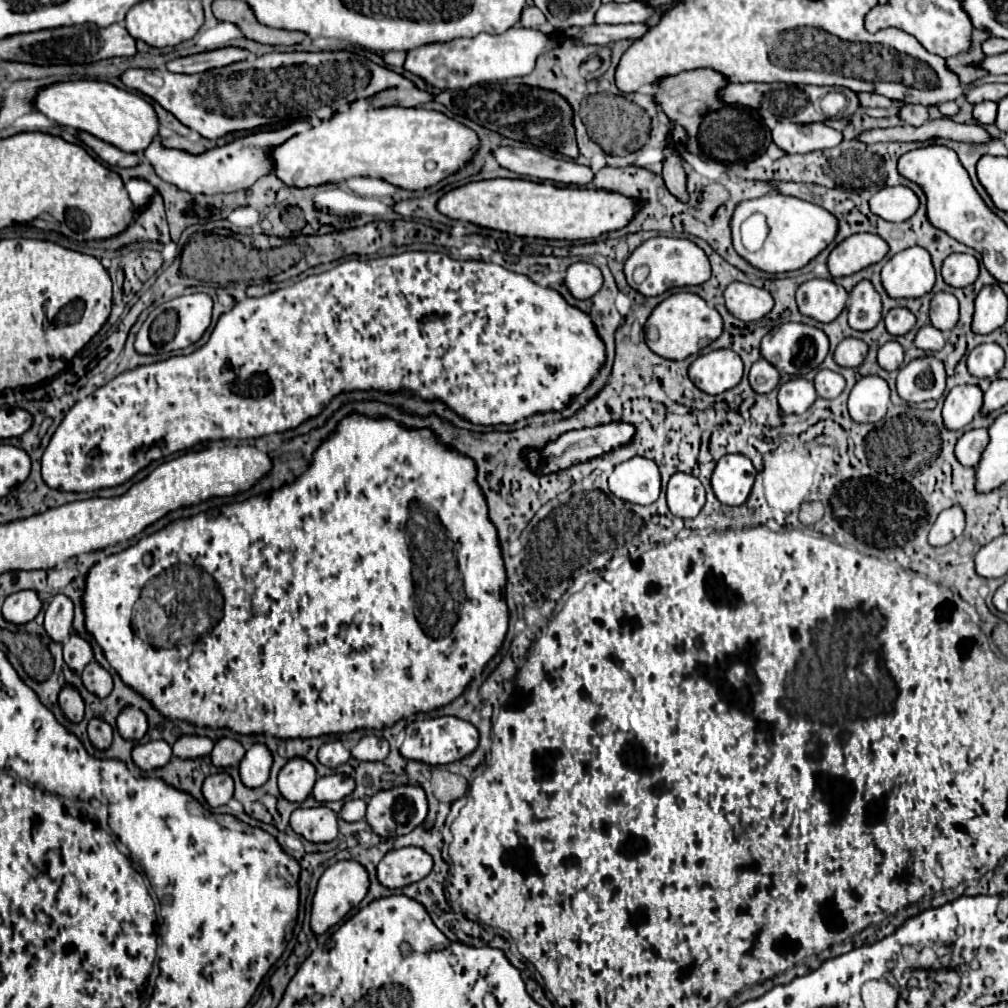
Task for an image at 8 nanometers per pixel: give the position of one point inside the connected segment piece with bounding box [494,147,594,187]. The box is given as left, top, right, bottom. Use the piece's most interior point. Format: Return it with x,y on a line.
531,162

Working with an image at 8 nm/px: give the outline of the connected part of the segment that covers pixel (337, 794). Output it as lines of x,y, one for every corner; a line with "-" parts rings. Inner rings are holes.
334,773
328,777
320,777
314,785
314,799
320,803
328,803
328,801
340,801
344,797
348,797
354,791
354,779
342,773

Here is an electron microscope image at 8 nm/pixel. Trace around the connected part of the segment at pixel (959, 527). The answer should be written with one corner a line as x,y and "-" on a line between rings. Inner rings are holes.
958,505
950,507
948,511
942,511
936,519
936,523
930,529
928,543
932,547
942,547
948,545
952,539
960,537
964,531
964,513

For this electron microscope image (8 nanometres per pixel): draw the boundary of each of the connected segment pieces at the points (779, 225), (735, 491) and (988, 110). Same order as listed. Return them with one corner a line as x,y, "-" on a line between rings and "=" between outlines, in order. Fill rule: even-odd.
768,193
768,195
762,195
758,199
742,201
736,207
734,217
732,217
734,249
750,265
754,265
762,271
768,271
768,273
786,273
786,271
802,269
834,241
836,233
838,233
838,219
830,211
826,211
814,203
808,203
808,201
782,195
782,193
-
754,213
762,213
768,221
768,227
770,227
768,237
764,241
764,247
758,253
746,251
742,241
740,241
740,225
=
724,455
712,473
712,489
724,505
742,505
754,485
756,469
744,455
=
982,101
974,105
974,119
980,125
990,125
996,121
996,103
994,101

